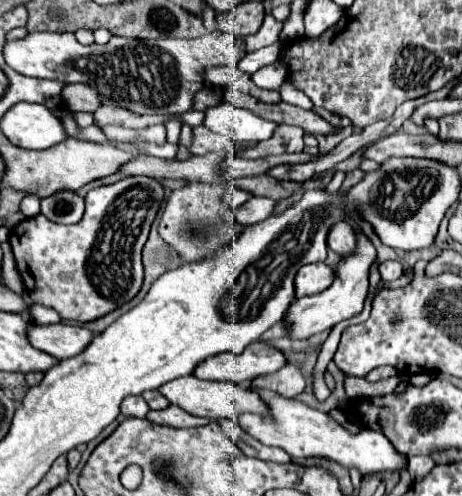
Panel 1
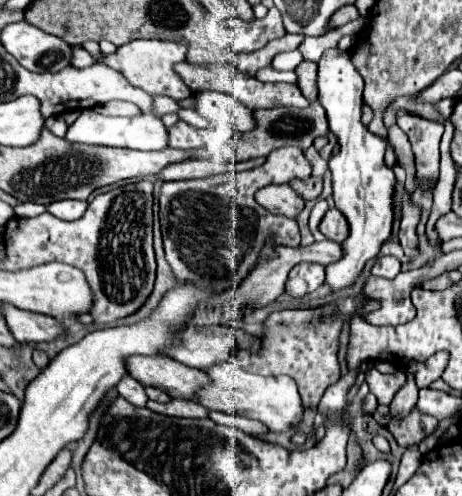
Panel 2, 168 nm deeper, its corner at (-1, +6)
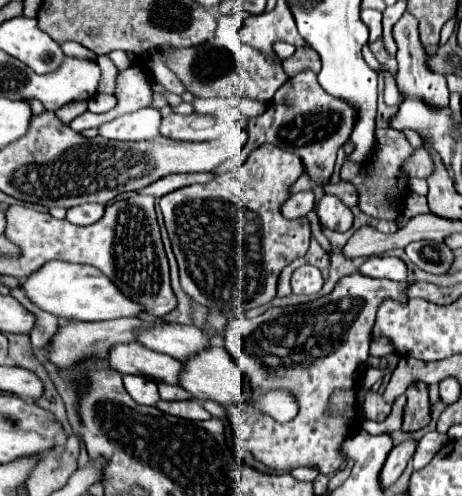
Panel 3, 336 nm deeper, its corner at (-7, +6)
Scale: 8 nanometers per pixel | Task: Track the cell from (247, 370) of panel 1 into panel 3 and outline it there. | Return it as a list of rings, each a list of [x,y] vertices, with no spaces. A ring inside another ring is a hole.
[[[166,324],[144,330],[140,332],[138,342],[154,352],[168,354],[180,362],[186,362],[188,358],[210,348],[210,336],[204,330],[184,324]]]

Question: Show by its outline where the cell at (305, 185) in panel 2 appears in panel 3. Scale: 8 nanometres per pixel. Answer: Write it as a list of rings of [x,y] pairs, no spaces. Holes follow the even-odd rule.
[[[326,184],[324,186],[324,194],[332,194],[336,198],[340,198],[346,206],[356,206],[356,190],[352,188],[352,184]]]

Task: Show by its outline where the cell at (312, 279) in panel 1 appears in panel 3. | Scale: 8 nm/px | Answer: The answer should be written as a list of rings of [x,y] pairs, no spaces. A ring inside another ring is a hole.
[[[304,264],[292,274],[292,292],[294,294],[316,294],[322,288],[322,274],[316,266]]]

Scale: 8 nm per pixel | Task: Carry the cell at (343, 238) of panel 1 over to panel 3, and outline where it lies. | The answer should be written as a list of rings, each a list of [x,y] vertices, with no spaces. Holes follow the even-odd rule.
[[[326,194],[320,204],[318,204],[318,218],[320,218],[320,224],[324,228],[330,228],[330,230],[336,230],[336,232],[346,232],[352,228],[352,212],[348,206],[344,206],[336,196],[330,196]]]

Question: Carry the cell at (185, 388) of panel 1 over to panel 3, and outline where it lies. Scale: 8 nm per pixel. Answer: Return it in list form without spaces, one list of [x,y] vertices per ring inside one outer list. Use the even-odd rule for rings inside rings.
[[[138,342],[114,346],[108,354],[108,360],[110,366],[120,374],[140,374],[166,384],[178,384],[178,378],[184,372],[182,362],[174,360],[172,356],[152,352]]]

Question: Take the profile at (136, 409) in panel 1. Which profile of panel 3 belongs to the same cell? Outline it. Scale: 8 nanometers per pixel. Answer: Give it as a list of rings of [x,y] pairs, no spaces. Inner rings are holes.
[[[124,376],[124,386],[138,404],[154,406],[160,400],[158,384],[146,376]]]

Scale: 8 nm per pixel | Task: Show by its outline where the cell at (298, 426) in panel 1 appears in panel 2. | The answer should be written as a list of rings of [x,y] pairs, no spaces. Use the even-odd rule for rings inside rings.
[[[236,362],[214,364],[210,370],[204,372],[208,374],[210,382],[196,392],[196,402],[202,404],[204,408],[260,420],[272,432],[288,432],[290,428],[298,428],[304,412],[302,412],[302,400],[298,388],[290,376],[264,378],[242,370]]]

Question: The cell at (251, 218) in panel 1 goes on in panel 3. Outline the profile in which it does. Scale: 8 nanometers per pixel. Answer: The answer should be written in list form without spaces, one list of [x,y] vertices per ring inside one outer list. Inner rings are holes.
[[[308,190],[308,192],[298,192],[298,194],[292,194],[280,208],[282,216],[292,220],[292,218],[300,218],[300,216],[306,216],[310,210],[314,208],[314,194]]]

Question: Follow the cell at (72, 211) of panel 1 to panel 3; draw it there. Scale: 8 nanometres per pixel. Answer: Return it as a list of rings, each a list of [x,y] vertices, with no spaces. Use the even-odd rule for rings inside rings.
[[[84,204],[84,206],[68,208],[68,212],[66,212],[66,220],[72,222],[72,224],[88,226],[88,224],[100,220],[102,214],[104,214],[104,206],[102,206],[102,204]]]

